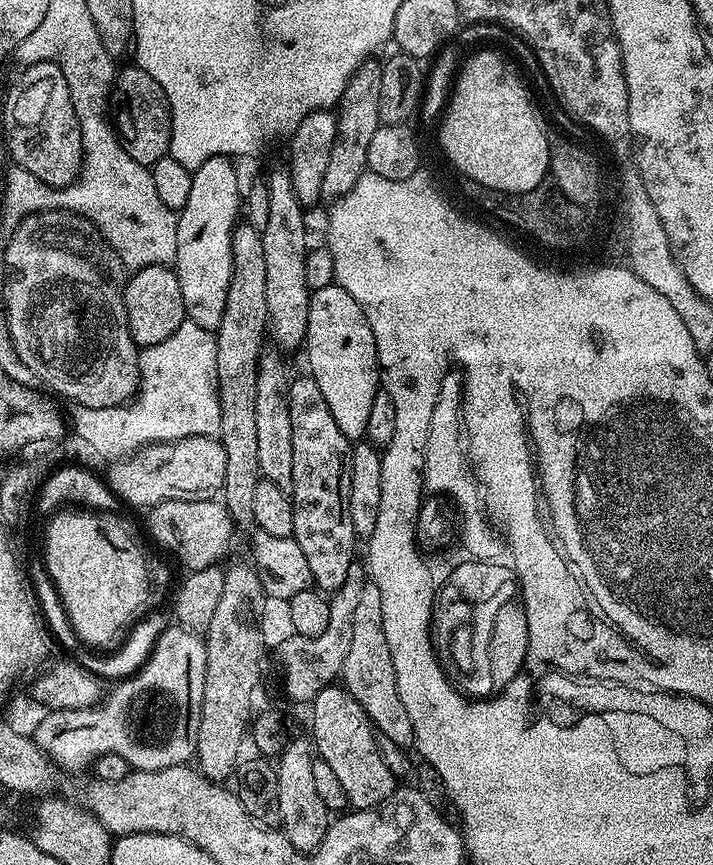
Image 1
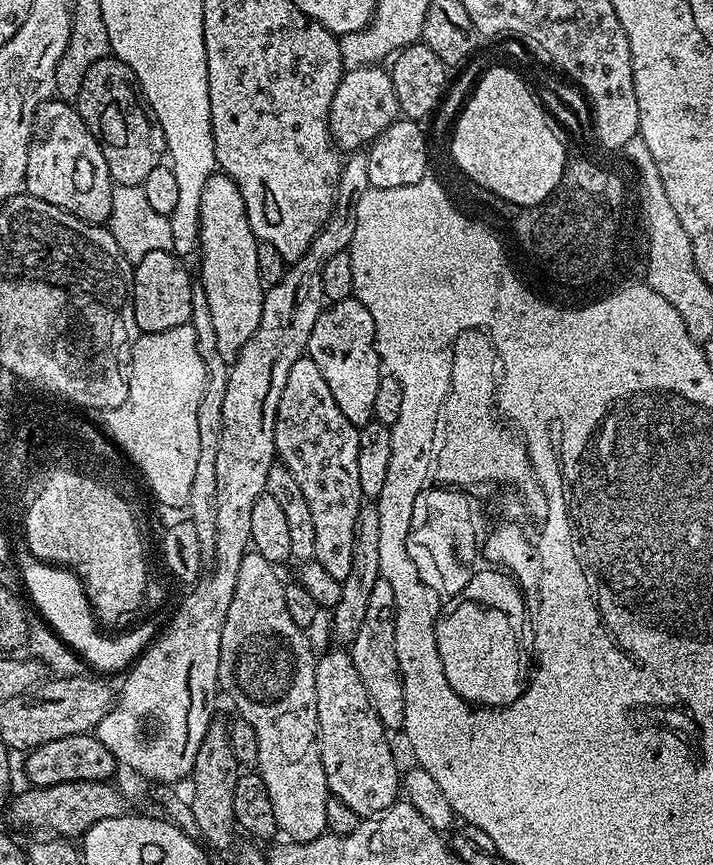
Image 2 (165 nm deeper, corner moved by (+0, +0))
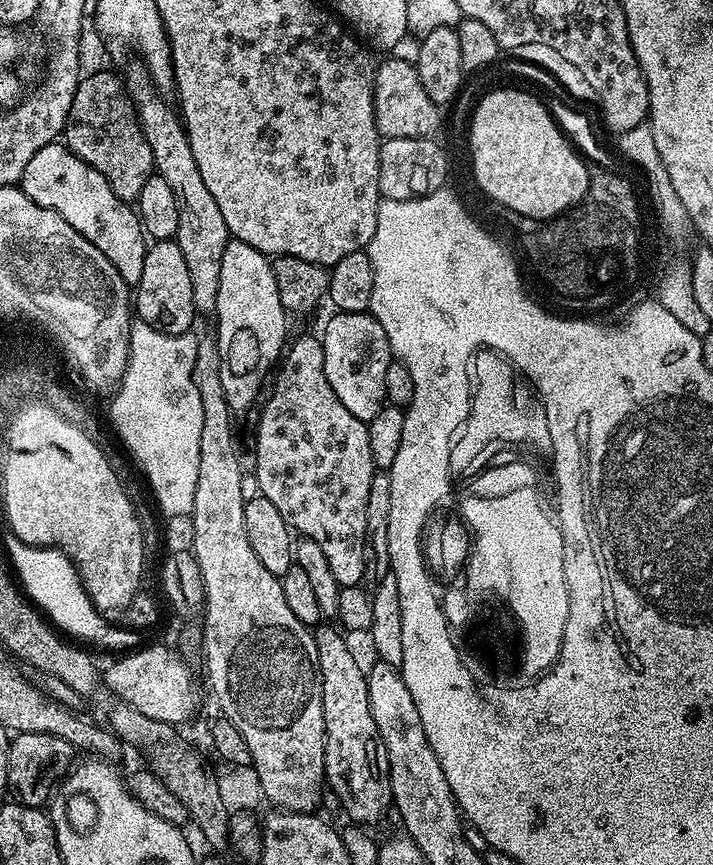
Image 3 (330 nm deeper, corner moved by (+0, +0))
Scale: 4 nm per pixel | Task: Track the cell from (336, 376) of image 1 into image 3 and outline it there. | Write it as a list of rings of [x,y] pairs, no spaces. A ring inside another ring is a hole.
[[[336,312],[324,324],[322,343],[326,378],[334,386],[334,394],[338,394],[338,402],[354,418],[372,420],[385,407],[386,370],[394,360],[386,330],[368,312]]]

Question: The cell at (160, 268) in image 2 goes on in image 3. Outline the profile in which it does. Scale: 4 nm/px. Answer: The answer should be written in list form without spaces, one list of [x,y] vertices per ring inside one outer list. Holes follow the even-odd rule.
[[[175,239],[158,240],[149,247],[146,262],[142,262],[142,278],[134,285],[134,312],[139,319],[145,320],[150,326],[154,326],[154,330],[162,330],[166,334],[182,334],[193,327],[191,325],[192,319],[197,319],[198,313],[194,306],[194,290],[190,290],[190,270],[186,270],[186,258],[182,258],[182,250],[176,245]]]

